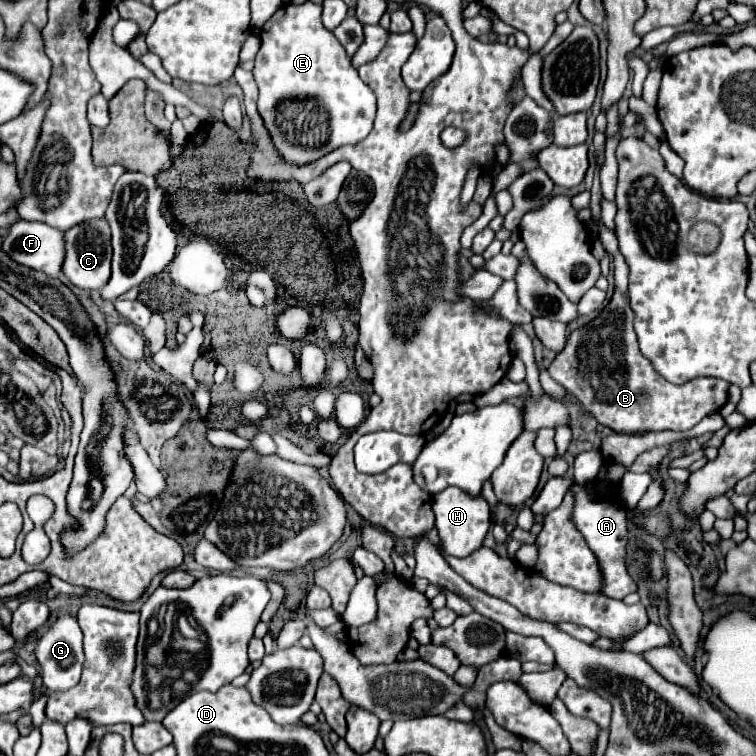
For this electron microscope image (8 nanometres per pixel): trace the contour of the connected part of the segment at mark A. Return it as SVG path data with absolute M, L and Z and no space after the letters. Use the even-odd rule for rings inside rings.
M573 484L575 490L575 514L573 522L577 524L577 530L585 536L589 548L593 550L599 560L603 578L605 578L605 588L603 594L609 598L625 598L627 594L637 590L635 580L627 574L627 566L624 562L627 554L627 512L619 504L609 504L609 502L591 502L585 494L585 488L579 484Z

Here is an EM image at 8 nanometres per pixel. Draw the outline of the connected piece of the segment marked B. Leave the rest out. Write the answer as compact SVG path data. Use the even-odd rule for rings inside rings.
M591 216L597 226L599 240L603 248L613 256L615 264L615 294L607 308L589 324L577 328L567 338L565 350L549 366L553 380L565 386L599 424L611 428L613 432L637 434L637 432L657 432L657 430L691 430L703 416L719 412L727 402L727 382L719 378L695 378L685 384L667 382L651 362L641 354L637 336L633 330L633 310L627 296L627 264L617 250L617 236L609 230L601 218Z

